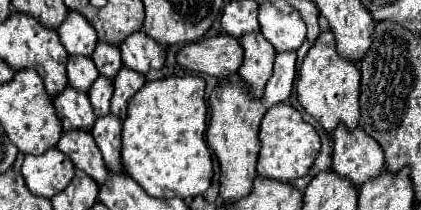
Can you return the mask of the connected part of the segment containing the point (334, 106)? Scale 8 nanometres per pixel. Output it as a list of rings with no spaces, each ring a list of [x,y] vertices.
[[[324,30],[316,38],[314,46],[308,50],[298,78],[298,100],[308,114],[312,114],[320,126],[330,134],[338,122],[344,122],[348,128],[354,128],[360,120],[358,110],[358,92],[360,92],[360,72],[358,64],[346,64],[338,52],[334,52],[334,34]]]

